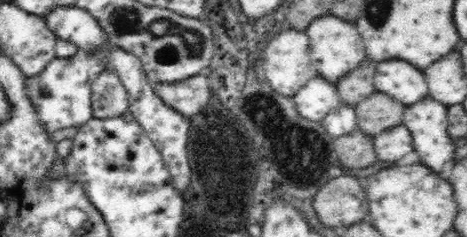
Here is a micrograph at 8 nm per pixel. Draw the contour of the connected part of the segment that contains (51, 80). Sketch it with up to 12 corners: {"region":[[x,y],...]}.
{"region":[[79,49],[25,79],[46,132],[93,118],[91,85],[106,69]]}

